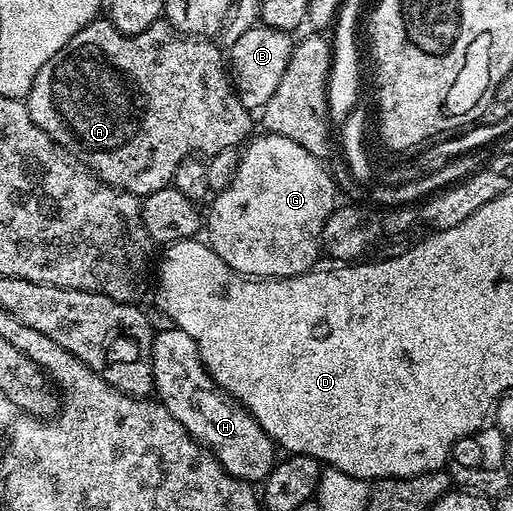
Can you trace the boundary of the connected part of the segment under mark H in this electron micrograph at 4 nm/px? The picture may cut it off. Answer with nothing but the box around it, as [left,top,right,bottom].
[151,326,277,484]

